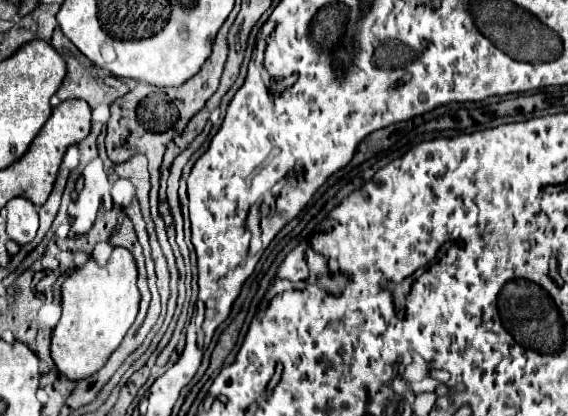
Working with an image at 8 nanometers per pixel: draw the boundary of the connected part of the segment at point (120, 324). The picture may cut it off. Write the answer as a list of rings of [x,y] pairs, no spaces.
[[[115,246],[107,264],[103,264],[103,266],[95,258],[89,258],[85,266],[75,268],[65,278],[61,294],[63,294],[63,300],[61,300],[63,316],[51,336],[51,358],[61,376],[83,380],[83,378],[89,378],[91,374],[95,374],[107,362],[107,358],[121,344],[123,336],[127,334],[127,330],[131,328],[131,324],[135,322],[135,316],[139,312],[141,294],[137,288],[137,264],[135,264],[133,254],[127,248]]]

